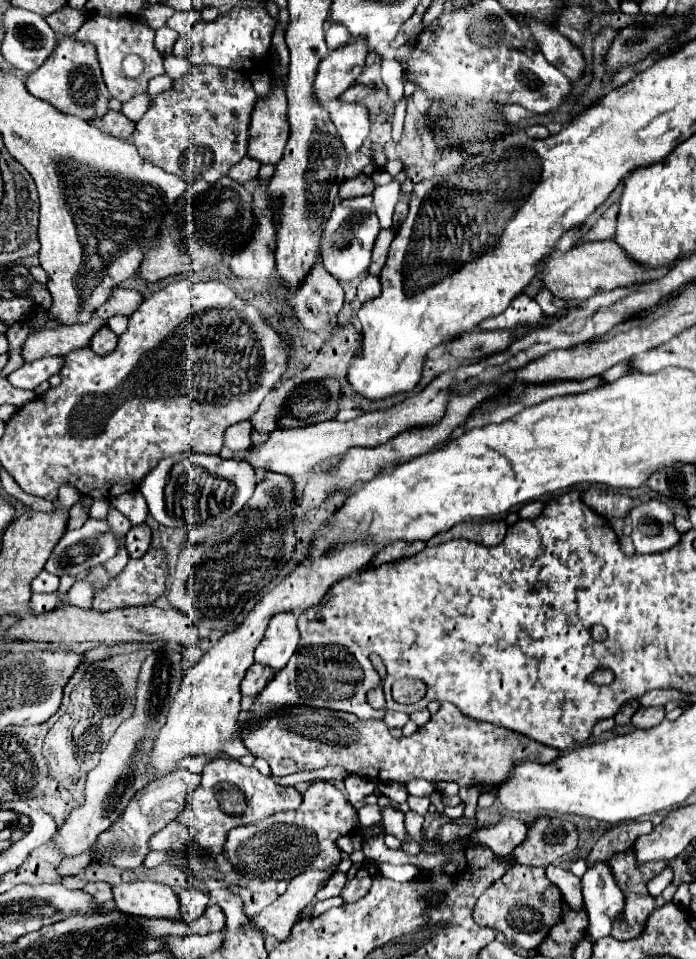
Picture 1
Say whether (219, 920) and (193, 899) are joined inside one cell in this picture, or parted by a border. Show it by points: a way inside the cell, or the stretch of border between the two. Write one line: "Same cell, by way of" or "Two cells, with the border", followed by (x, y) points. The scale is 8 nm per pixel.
Two cells, with the border (181, 922), (192, 924), (195, 920), (199, 919), (199, 916), (203, 915), (203, 912), (207, 909), (207, 906), (210, 903)

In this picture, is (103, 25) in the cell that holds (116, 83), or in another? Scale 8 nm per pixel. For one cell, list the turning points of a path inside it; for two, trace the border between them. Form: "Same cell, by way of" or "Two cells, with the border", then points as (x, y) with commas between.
Same cell, by way of (112, 44), (105, 36)

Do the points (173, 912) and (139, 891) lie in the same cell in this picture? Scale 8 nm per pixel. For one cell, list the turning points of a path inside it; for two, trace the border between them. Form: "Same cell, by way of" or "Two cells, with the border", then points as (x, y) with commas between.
Same cell, by way of (157, 901)

